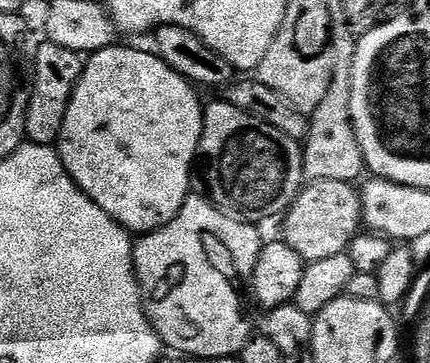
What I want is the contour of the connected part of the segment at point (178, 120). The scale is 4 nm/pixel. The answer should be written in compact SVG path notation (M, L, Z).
M114 43L85 61L85 69L65 108L55 148L71 180L130 234L144 235L163 228L191 196L189 172L195 169L203 116L203 101L196 92L187 78L150 50L148 53Z

